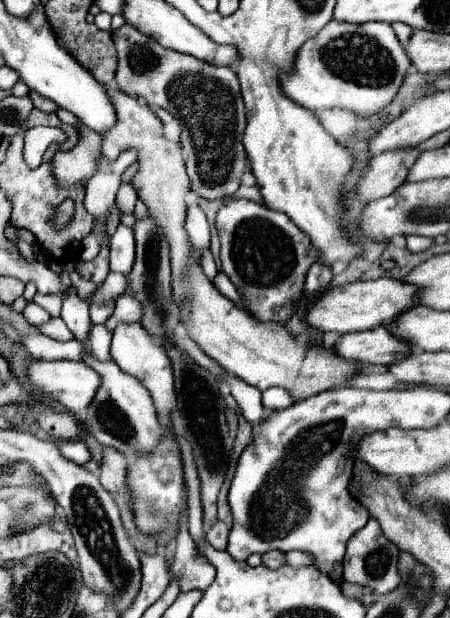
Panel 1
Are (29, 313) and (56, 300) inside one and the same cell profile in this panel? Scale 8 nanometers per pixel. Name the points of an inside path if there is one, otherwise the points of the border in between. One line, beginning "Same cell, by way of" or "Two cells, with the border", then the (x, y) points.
Two cells, with the border (33, 301), (34, 303), (36, 303), (36, 305), (40, 305), (40, 307), (46, 309), (46, 311), (50, 313), (51, 318)

